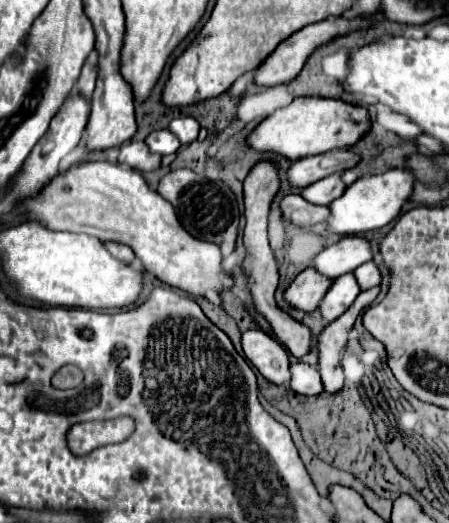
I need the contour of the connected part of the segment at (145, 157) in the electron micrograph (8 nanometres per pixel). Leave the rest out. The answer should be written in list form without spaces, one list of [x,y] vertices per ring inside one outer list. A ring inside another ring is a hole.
[[[130,141],[120,147],[118,163],[128,165],[136,171],[154,171],[160,167],[160,155],[150,153],[144,141]]]

